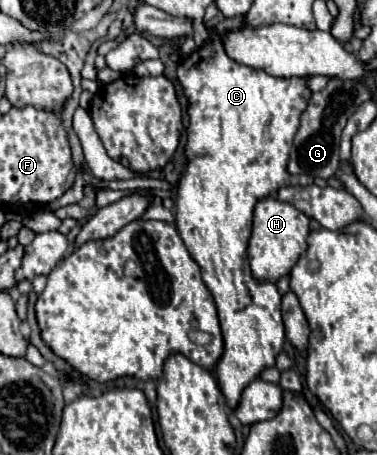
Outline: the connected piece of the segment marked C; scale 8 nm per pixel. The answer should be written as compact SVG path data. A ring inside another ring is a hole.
M218 39L208 41L204 47L196 49L188 57L188 63L182 61L178 65L178 81L184 87L184 93L190 101L188 107L190 127L188 127L188 145L186 145L188 163L178 183L178 195L176 195L176 227L190 255L200 265L202 279L210 289L218 307L218 319L224 337L224 353L216 363L214 373L218 377L222 393L226 395L230 411L234 411L248 383L260 377L260 373L266 367L274 367L276 355L284 349L286 343L286 333L280 313L282 295L278 293L276 283L258 281L252 275L246 249L252 231L254 205L258 203L260 195L276 193L284 185L284 181L286 185L300 185L300 187L314 183L314 179L308 175L290 175L286 171L292 139L298 129L300 113L306 109L310 89L306 87L306 79L298 77L278 79L270 77L262 69L252 69L234 63L222 51L222 43Z

